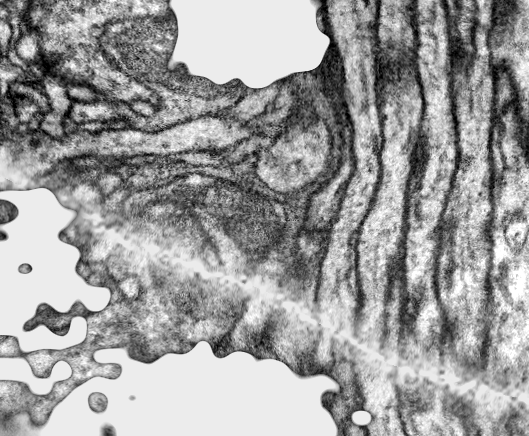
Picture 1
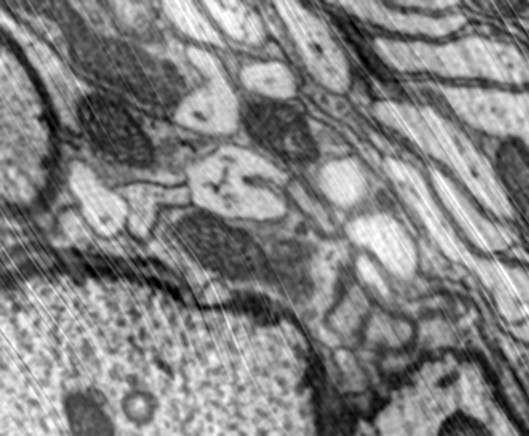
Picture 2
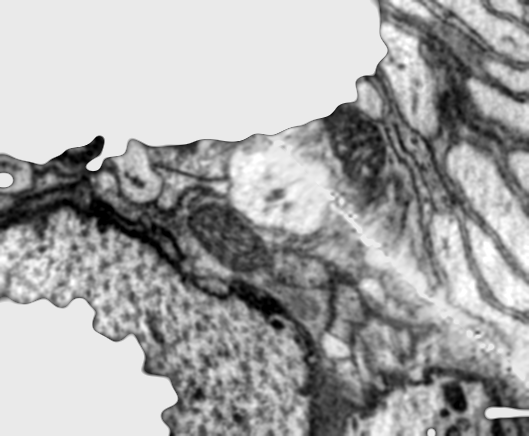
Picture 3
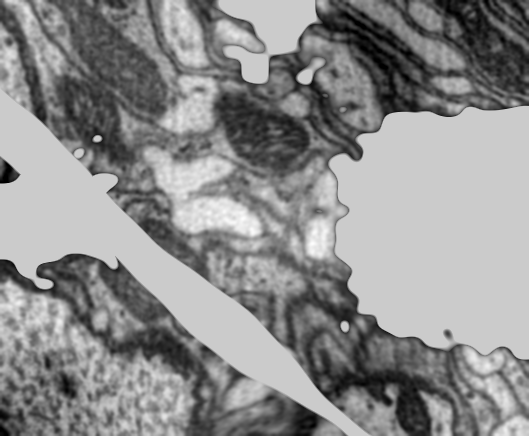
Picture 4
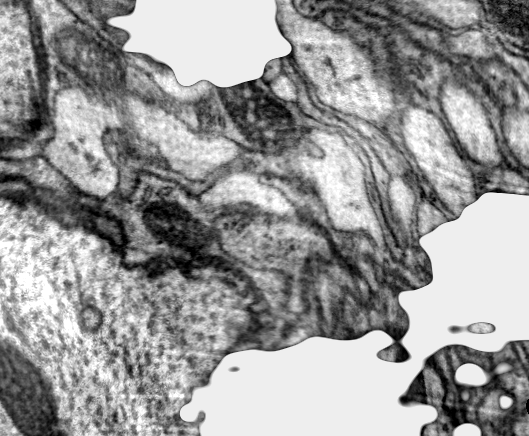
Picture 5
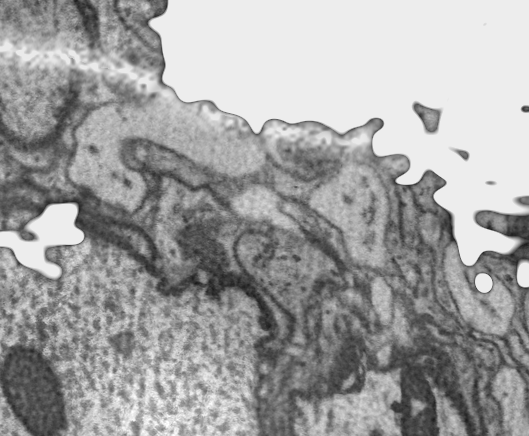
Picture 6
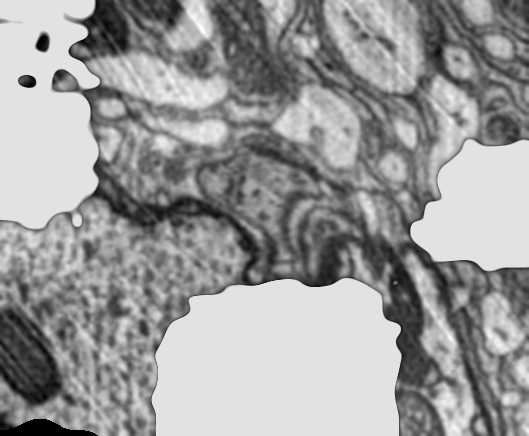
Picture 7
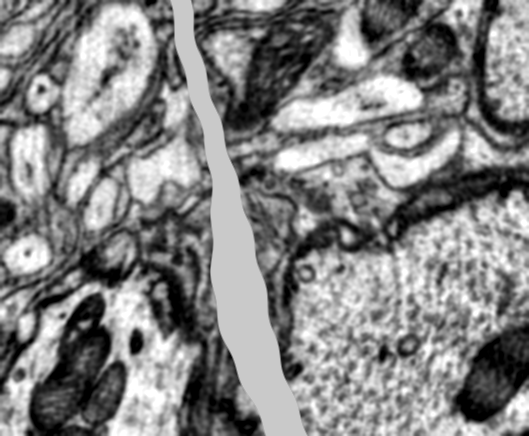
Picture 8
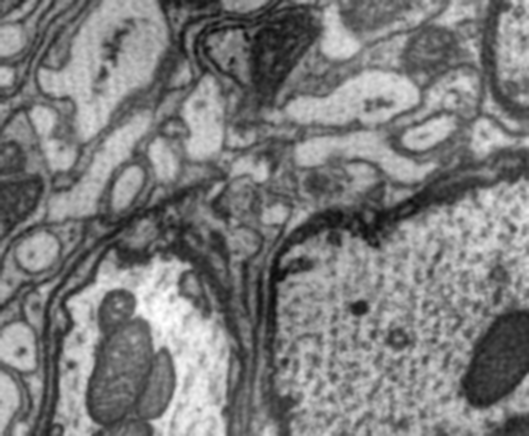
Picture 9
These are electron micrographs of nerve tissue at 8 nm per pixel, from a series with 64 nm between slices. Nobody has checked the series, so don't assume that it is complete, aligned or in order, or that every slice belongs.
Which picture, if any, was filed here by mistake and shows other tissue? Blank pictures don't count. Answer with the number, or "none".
1

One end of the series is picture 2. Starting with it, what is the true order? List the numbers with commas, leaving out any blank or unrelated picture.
2, 3, 4, 5, 6, 7, 8, 9

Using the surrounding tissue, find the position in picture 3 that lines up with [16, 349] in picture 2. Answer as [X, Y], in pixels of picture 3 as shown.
[22, 297]

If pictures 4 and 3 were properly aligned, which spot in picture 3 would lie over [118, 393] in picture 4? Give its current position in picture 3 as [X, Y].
[210, 321]

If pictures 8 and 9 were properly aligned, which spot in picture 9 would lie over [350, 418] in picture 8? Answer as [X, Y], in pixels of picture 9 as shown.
[341, 405]

